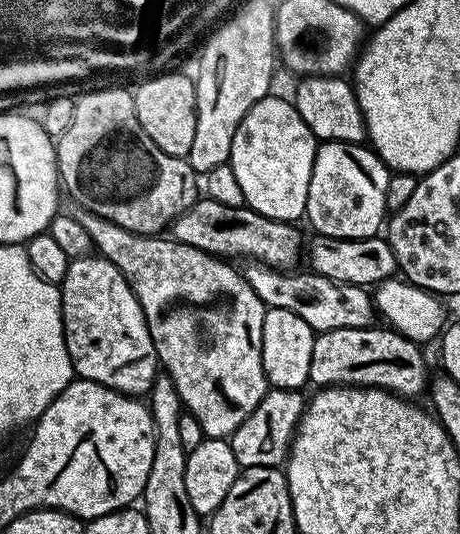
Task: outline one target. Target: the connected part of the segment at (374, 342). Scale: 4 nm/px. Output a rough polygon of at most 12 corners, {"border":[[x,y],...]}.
{"border":[[391,327],[317,332],[309,382],[416,399],[421,346]]}

